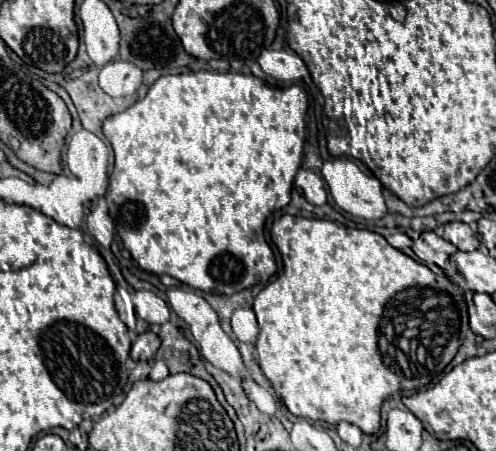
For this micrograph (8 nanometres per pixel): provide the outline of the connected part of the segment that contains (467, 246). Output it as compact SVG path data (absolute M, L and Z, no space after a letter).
M449 222L449 224L445 224L443 238L449 240L451 244L455 244L463 252L471 252L471 250L479 248L477 234L465 222Z

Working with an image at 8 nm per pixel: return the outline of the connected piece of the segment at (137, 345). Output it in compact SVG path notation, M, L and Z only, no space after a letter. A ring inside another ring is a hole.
M151 330L143 332L131 344L131 358L135 362L139 362L139 360L147 362L147 360L151 360L155 356L159 346L161 346L161 340L159 340L159 336L155 332L151 332Z

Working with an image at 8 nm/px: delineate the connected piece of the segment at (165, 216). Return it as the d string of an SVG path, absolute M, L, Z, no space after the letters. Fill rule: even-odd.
M187 72L177 76L161 76L147 92L147 96L139 102L135 102L125 112L113 114L103 122L103 134L113 146L115 152L115 168L109 180L107 188L107 204L109 204L109 216L117 224L117 234L121 236L125 248L131 252L135 262L149 272L155 272L157 276L169 274L183 284L211 292L211 294L235 294L245 288L251 288L269 276L275 274L277 264L271 246L265 240L263 228L269 214L283 208L291 200L291 188L297 170L301 168L303 158L303 144L305 144L305 112L307 112L307 94L301 86L289 84L289 86L271 86L263 80L259 80L253 74L239 74L239 72Z

